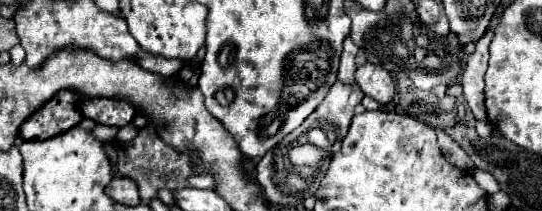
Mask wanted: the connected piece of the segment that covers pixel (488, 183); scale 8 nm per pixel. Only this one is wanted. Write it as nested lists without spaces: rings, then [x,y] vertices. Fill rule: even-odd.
[[[475,169],[473,171],[473,177],[475,177],[475,181],[487,191],[487,193],[495,193],[499,187],[497,187],[497,181],[487,173],[487,171],[481,171],[481,169]]]

